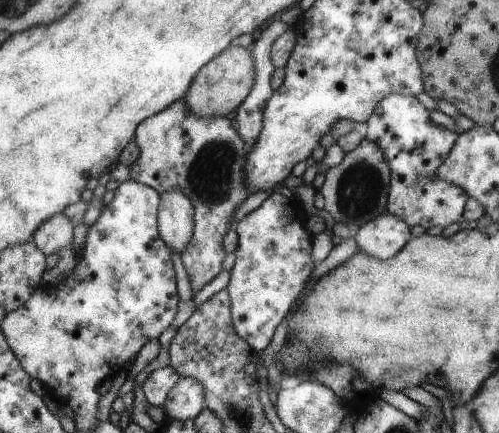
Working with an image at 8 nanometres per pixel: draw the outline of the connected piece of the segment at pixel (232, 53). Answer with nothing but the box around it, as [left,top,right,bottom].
[184,45,257,119]

